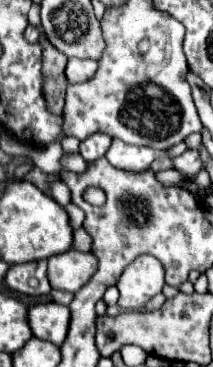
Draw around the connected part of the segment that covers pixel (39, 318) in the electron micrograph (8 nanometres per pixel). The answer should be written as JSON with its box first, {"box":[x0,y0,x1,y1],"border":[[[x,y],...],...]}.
{"box":[28,304,70,346],"border":[[[36,304],[28,308],[28,324],[36,338],[48,340],[60,346],[66,338],[70,322],[70,310],[62,304]]]}

